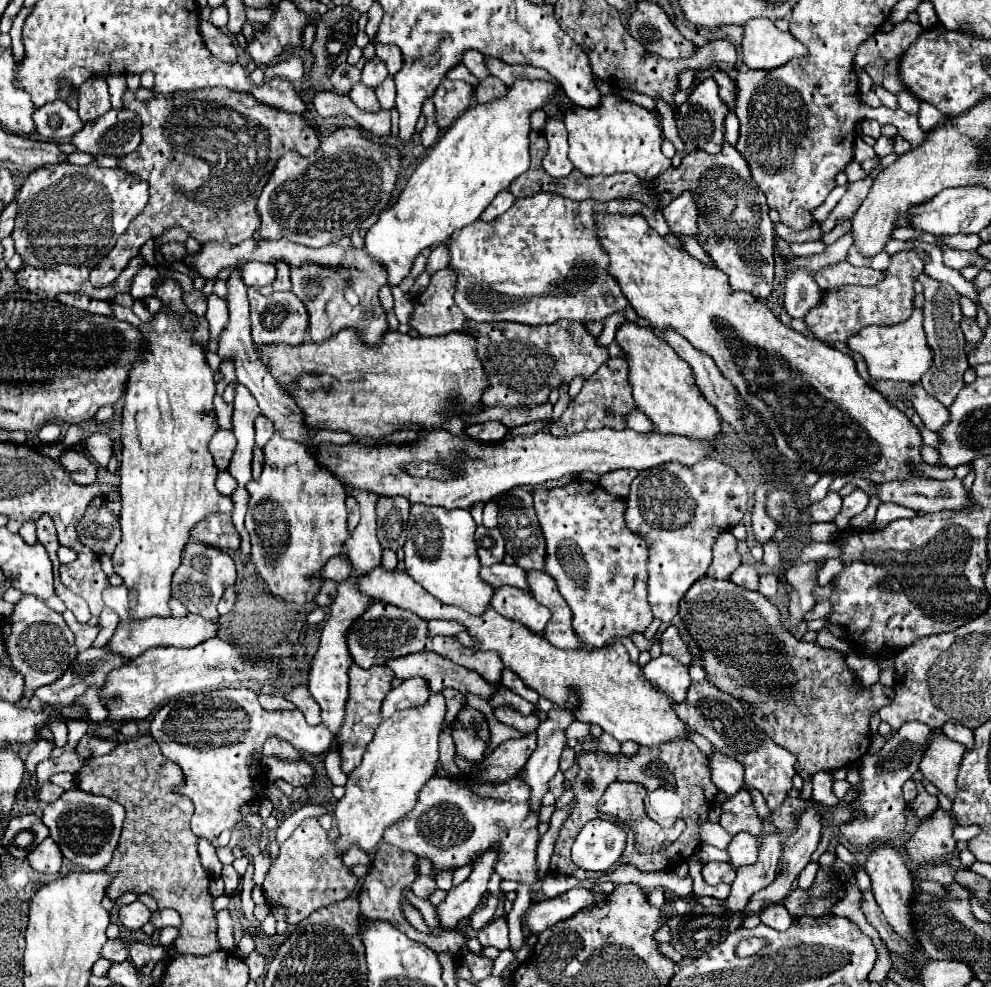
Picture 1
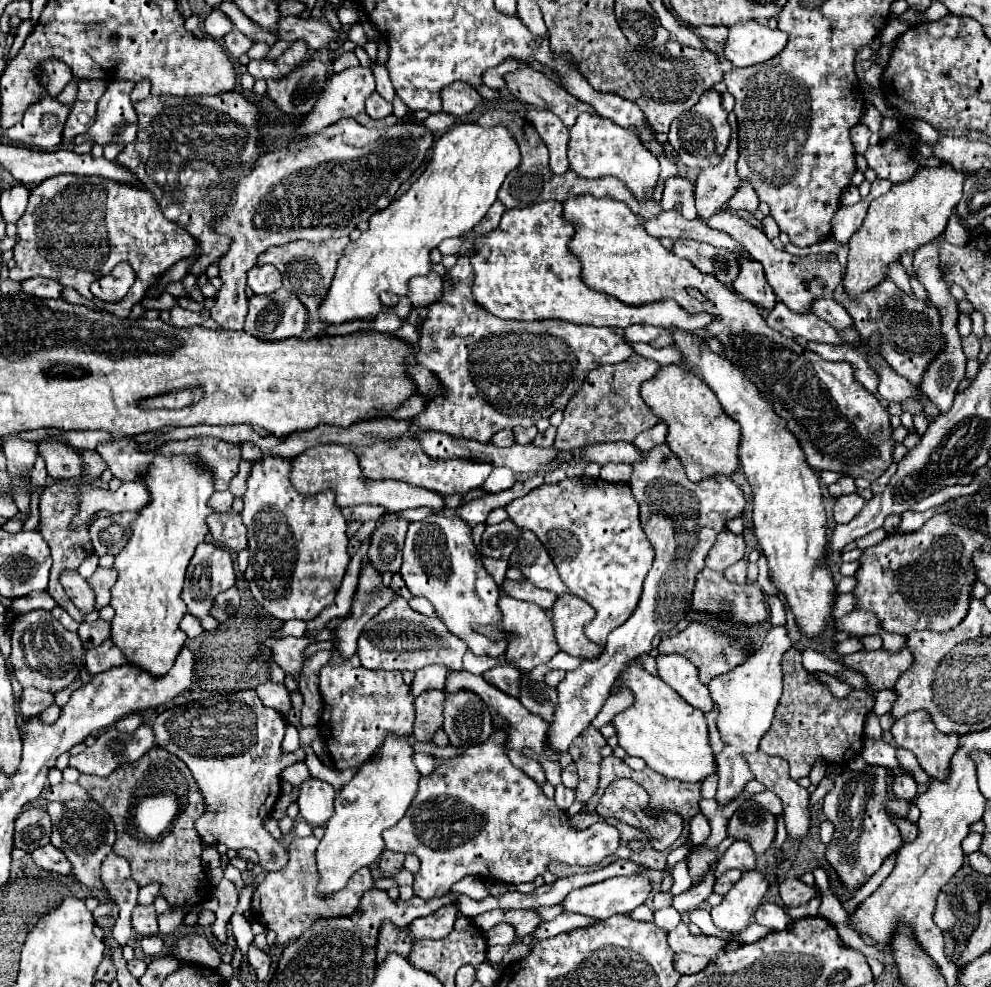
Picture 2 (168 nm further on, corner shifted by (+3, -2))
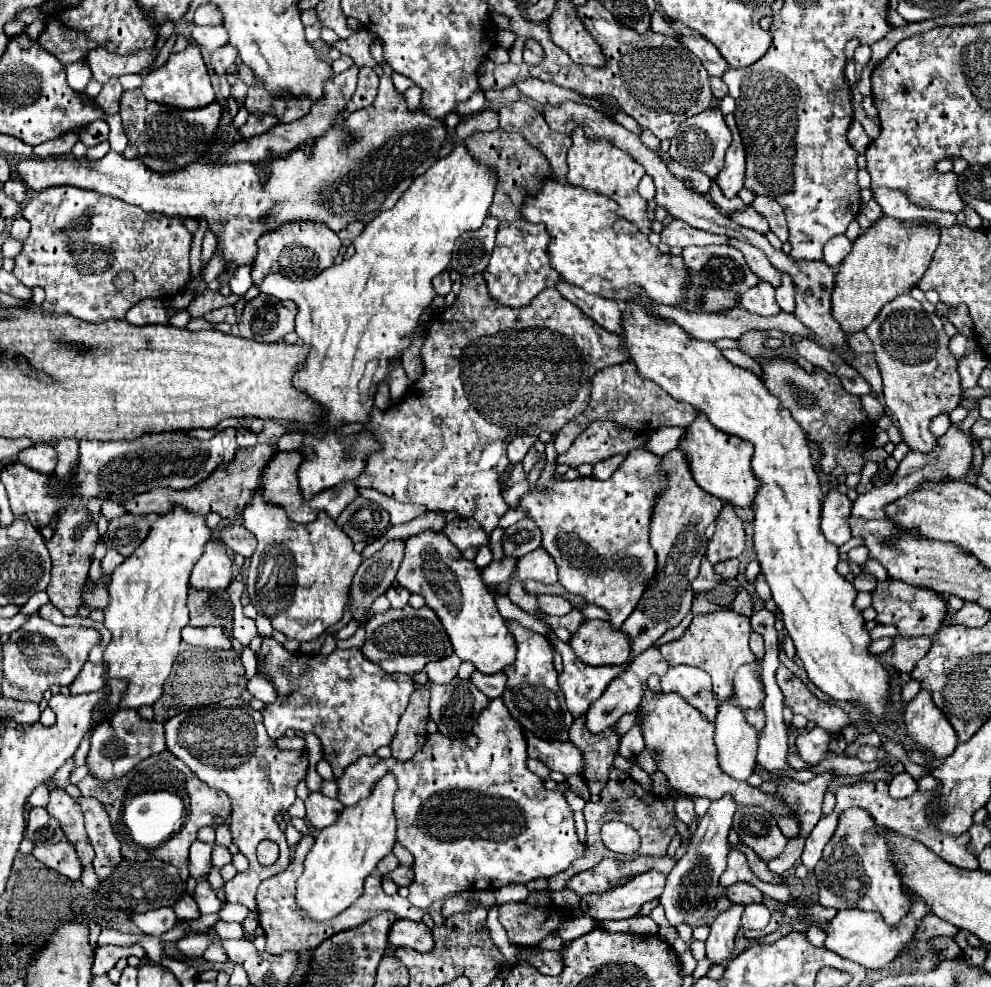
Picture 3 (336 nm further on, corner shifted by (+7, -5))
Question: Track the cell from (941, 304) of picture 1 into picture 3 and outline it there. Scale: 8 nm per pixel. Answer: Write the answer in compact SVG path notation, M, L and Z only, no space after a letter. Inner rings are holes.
M939 414L937 418L933 418L933 420L931 420L931 432L933 432L935 436L945 434L947 426L949 426L949 414Z

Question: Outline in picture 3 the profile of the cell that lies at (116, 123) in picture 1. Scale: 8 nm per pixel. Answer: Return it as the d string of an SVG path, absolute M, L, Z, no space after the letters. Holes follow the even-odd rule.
M111 78L107 84L103 84L103 90L99 92L93 104L103 112L105 118L109 118L113 114L119 114L121 94L123 94L123 86L119 84L117 78Z

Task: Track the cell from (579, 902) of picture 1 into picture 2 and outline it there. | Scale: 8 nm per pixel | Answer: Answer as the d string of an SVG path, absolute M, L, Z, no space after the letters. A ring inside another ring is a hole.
M641 875L613 877L613 879L607 879L605 883L587 885L587 887L571 891L567 895L567 899L563 901L563 907L565 907L565 911L583 913L583 915L597 917L597 919L609 919L611 915L629 915L633 909L637 909L639 905L643 905L649 899L651 891L653 891L653 885L647 877L641 877Z

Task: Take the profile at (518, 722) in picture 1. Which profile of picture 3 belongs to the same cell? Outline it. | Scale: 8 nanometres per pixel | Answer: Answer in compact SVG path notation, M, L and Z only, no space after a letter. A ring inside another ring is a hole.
M507 620L507 628L515 636L517 658L503 670L507 674L507 688L503 694L505 706L525 730L545 740L567 740L573 716L569 714L565 706L565 696L557 686L557 672L553 668L553 646L545 636L521 626L517 620Z

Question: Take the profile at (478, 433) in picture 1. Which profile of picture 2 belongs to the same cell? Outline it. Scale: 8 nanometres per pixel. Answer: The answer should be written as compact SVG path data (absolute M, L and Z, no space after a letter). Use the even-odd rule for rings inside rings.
M513 429L499 431L497 435L493 435L491 443L497 445L497 447L511 447L511 445L515 445L515 433L513 433Z

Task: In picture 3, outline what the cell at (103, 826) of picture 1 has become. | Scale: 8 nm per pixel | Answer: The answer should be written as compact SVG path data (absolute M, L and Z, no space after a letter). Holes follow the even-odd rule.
M53 790L51 800L47 804L47 812L61 822L61 830L65 834L65 840L71 846L75 846L77 842L89 840L81 808L77 808L77 804L71 800L69 794L65 794L63 790Z

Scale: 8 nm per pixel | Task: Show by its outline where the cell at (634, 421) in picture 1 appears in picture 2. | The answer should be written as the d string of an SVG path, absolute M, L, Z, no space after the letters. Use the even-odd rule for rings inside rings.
M657 423L655 427L651 427L651 429L643 431L641 435L637 435L637 439L633 441L633 445L637 445L639 451L647 453L647 451L651 451L655 445L665 443L665 435L667 435L665 423Z

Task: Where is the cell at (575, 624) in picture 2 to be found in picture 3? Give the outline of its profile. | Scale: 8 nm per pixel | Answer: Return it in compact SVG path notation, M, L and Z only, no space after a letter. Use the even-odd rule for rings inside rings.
M585 620L569 638L569 646L589 666L625 664L629 638L621 630L609 630L607 620Z

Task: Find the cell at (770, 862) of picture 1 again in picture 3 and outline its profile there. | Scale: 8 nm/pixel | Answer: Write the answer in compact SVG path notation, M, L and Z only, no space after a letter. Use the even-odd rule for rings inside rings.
M731 904L731 908L721 912L711 924L711 932L705 944L707 944L707 958L711 958L713 964L723 964L731 958L743 910L745 910L743 904Z

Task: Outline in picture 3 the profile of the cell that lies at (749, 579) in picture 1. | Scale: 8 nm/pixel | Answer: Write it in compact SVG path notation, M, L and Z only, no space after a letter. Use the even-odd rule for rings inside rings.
M733 558L733 560L729 560L729 562L719 562L717 566L715 566L715 572L717 574L721 574L725 580L733 580L735 576L737 576L737 560Z

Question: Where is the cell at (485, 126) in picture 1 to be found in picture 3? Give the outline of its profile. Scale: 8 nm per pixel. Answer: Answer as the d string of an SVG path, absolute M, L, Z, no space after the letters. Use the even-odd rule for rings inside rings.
M461 142L453 146L449 156L439 158L423 176L415 178L391 210L381 212L365 226L361 236L353 240L355 254L349 260L343 260L341 264L335 264L329 270L323 270L323 274L311 280L291 282L285 280L285 276L281 274L267 274L263 282L257 286L259 292L267 296L273 296L277 300L293 300L297 304L299 312L295 320L295 332L299 334L299 344L311 346L311 350L305 368L299 370L293 380L297 386L301 386L303 392L307 392L329 412L325 420L331 426L329 434L325 434L323 438L313 438L305 434L305 462L299 466L297 474L305 498L313 498L317 492L327 490L339 482L353 482L357 474L361 474L365 458L373 450L377 450L377 442L371 436L357 432L347 438L339 438L335 436L335 428L353 422L359 422L363 428L367 426L369 410L373 408L373 394L379 382L387 380L391 386L391 394L405 394L405 390L409 388L411 382L407 380L403 368L391 368L389 360L393 356L401 356L403 350L411 344L409 336L415 330L421 312L435 298L431 280L447 268L455 240L463 232L477 230L483 224L493 202L495 186L497 168L477 162L477 158L473 158L473 154Z

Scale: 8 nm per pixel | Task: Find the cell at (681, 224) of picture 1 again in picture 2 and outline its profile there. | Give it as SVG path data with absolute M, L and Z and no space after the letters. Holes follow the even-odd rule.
M729 113L729 123L733 129L731 145L727 149L725 159L711 169L701 171L697 185L695 185L695 203L697 203L697 217L701 221L709 219L717 209L721 209L741 185L737 175L737 157L739 157L739 143L737 143L737 123L735 115Z

